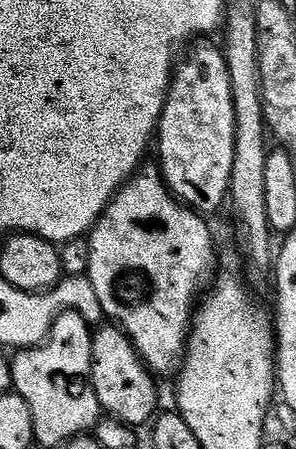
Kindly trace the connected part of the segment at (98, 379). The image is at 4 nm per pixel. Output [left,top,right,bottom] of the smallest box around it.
[91,323,160,426]

